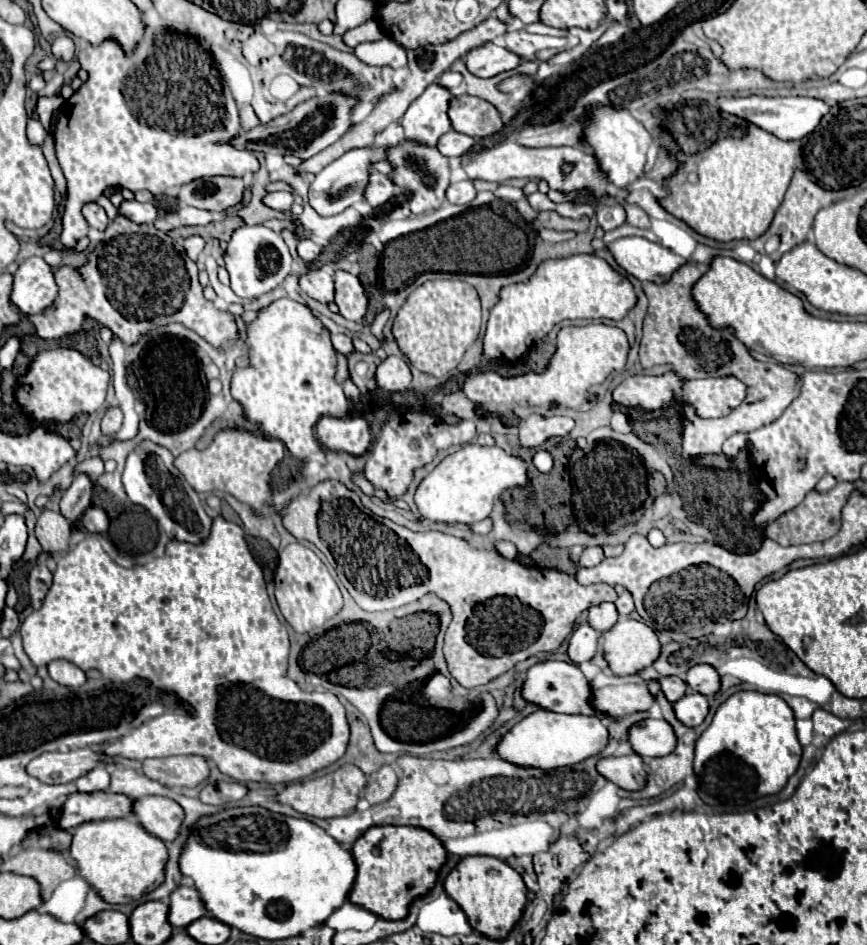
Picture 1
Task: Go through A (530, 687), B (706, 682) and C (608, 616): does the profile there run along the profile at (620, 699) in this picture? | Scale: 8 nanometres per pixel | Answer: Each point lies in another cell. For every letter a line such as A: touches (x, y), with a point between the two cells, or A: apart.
A: touches (593, 699)
B: apart
C: apart

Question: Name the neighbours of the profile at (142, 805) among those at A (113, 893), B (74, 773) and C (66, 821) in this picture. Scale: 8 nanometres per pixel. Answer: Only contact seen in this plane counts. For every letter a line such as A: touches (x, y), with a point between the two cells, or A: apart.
A: touches (148, 830)
B: apart
C: touches (132, 808)

